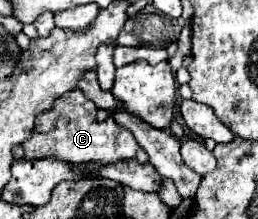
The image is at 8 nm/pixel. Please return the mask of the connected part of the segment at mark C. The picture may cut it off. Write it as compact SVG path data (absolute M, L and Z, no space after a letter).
M69 90L53 102L53 108L41 112L35 120L35 128L29 140L23 142L25 158L57 158L69 164L83 164L97 160L103 164L109 162L127 162L135 160L139 144L135 136L117 126L113 118L105 122L95 122L95 104L83 96L81 90Z

